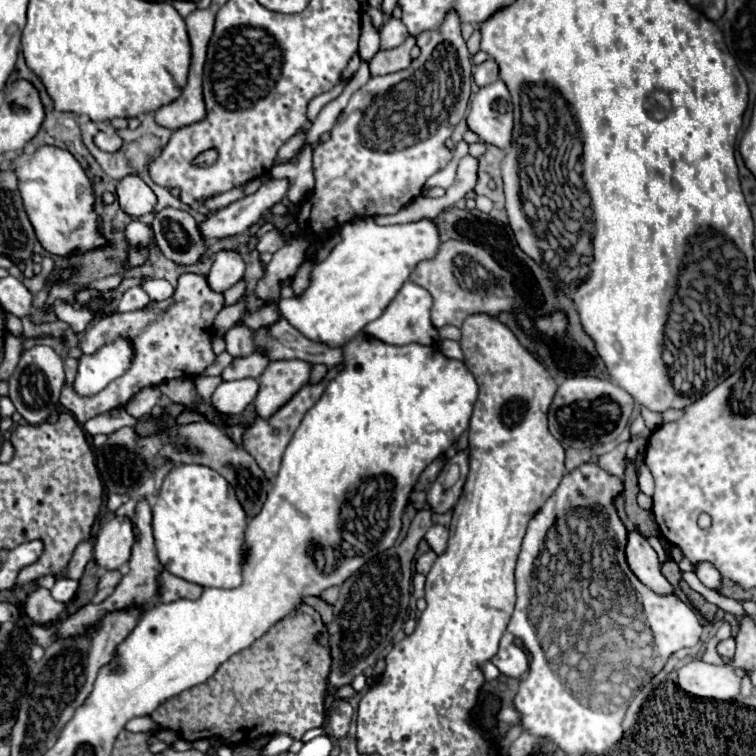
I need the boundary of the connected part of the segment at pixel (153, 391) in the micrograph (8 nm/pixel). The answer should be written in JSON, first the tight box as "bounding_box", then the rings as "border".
{"bounding_box":[126,386,162,418],"border":[[[156,386],[144,388],[126,404],[126,412],[134,418],[142,418],[144,414],[148,414],[152,410],[152,406],[160,400],[160,396],[162,396],[162,392]]]}

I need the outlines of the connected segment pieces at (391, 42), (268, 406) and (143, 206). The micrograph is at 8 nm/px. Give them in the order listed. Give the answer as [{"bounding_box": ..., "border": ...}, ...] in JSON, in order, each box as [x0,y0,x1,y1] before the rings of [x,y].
[{"bounding_box":[380,18,408,50],"border":[[[390,18],[380,30],[380,48],[382,50],[392,50],[392,48],[400,46],[406,38],[408,38],[408,30],[404,28],[402,20]]]},{"bounding_box":[254,360,310,420],"border":[[[282,360],[268,364],[262,372],[260,392],[254,400],[256,412],[260,418],[268,420],[274,416],[310,378],[310,364],[304,360]]]},{"bounding_box":[116,174,156,218],"border":[[[134,174],[118,182],[116,198],[122,210],[134,218],[150,214],[156,206],[156,194],[152,192],[152,188],[140,176],[134,176]]]}]

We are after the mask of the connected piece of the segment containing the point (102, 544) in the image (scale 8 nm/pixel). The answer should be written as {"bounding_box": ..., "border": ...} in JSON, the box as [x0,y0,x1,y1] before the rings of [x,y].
{"bounding_box":[94,516,132,570],"border":[[[114,516],[110,522],[106,522],[94,544],[94,560],[100,568],[106,570],[120,570],[130,560],[132,550],[132,522],[126,516]]]}

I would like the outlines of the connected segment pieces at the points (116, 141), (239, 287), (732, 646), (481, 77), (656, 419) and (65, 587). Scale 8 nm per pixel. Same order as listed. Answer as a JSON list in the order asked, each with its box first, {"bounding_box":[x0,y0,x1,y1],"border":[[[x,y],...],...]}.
[{"bounding_box":[94,128,122,152],"border":[[[108,128],[108,130],[100,130],[96,136],[94,136],[94,144],[100,148],[100,150],[106,150],[106,152],[116,152],[122,144],[120,136],[116,134],[114,128]]]},{"bounding_box":[224,278,246,304],"border":[[[242,278],[242,280],[238,280],[234,286],[230,286],[230,288],[224,292],[224,304],[234,304],[234,302],[244,294],[244,290],[246,290],[246,282],[244,282],[244,278]]]},{"bounding_box":[718,638,736,660],"border":[[[728,638],[728,640],[724,640],[722,644],[718,644],[718,654],[724,658],[724,660],[732,660],[734,658],[734,650],[736,650],[736,642],[734,642],[734,638]]]},{"bounding_box":[474,58,498,86],"border":[[[488,58],[480,66],[476,66],[474,80],[476,80],[478,86],[488,86],[488,84],[496,82],[498,80],[498,64],[492,58]]]},{"bounding_box":[640,408,662,430],"border":[[[642,408],[640,414],[642,414],[642,418],[650,430],[656,430],[662,424],[662,416],[658,412],[648,412],[648,408]]]},{"bounding_box":[52,578,78,604],"border":[[[58,578],[56,584],[54,584],[54,588],[52,588],[52,598],[58,600],[58,602],[62,602],[62,604],[68,604],[74,598],[76,590],[78,590],[78,582],[76,580]]]}]

